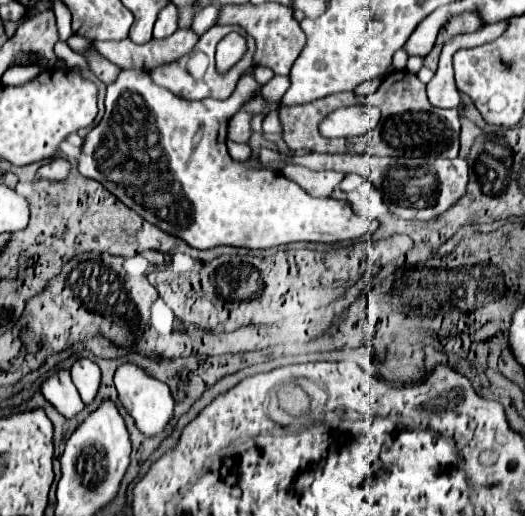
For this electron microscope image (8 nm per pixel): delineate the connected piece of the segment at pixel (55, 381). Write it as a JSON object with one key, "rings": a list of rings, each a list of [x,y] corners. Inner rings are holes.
{"rings":[[[57,368],[43,384],[41,384],[43,396],[67,418],[73,418],[83,410],[83,400],[71,382],[71,376],[67,370]]]}

